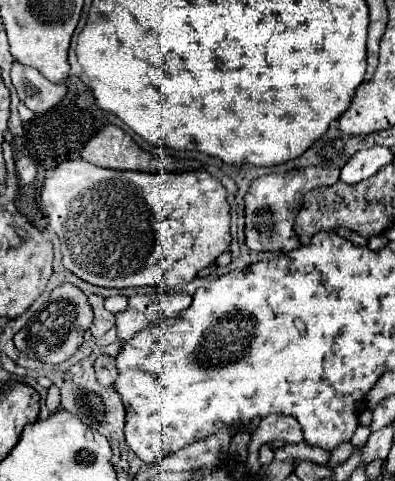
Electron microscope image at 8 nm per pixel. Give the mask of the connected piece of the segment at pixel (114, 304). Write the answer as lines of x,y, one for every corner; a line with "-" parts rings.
111,296
111,298
105,300
105,308
107,308
111,314
125,312
125,310
127,310
127,298
125,298
125,296

